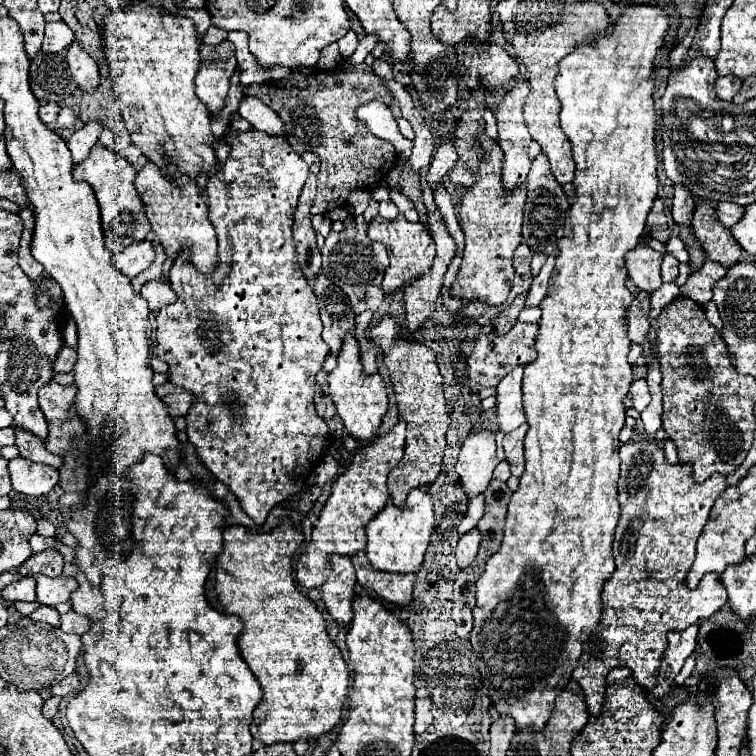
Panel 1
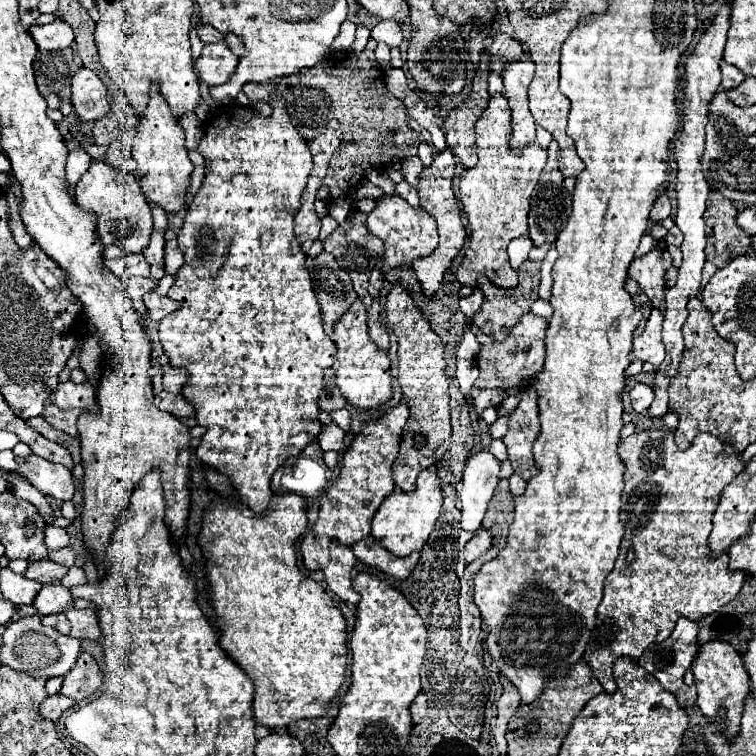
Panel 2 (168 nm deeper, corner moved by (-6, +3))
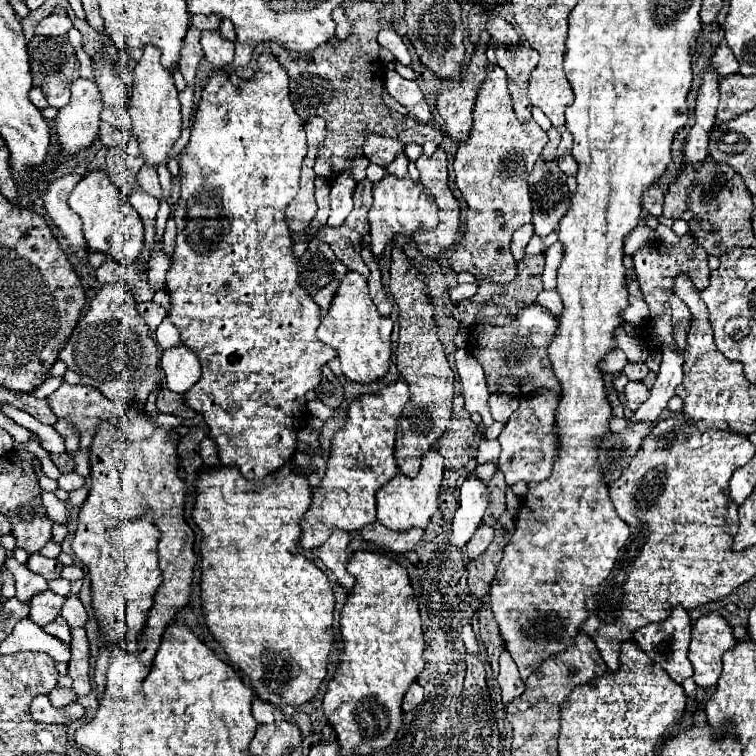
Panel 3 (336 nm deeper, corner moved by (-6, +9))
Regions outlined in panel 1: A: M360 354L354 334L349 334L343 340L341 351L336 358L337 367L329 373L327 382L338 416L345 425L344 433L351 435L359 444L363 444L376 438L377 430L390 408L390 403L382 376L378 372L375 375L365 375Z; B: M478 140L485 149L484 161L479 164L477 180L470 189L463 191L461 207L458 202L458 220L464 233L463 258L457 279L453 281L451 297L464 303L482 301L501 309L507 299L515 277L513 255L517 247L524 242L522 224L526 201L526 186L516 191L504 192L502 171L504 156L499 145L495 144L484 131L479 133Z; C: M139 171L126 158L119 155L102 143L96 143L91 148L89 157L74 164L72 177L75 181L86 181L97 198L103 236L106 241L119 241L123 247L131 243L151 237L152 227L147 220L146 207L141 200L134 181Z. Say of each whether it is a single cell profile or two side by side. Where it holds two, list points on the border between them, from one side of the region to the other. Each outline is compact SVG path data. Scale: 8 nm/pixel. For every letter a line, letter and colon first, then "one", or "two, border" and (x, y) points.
A: one
B: one
C: one

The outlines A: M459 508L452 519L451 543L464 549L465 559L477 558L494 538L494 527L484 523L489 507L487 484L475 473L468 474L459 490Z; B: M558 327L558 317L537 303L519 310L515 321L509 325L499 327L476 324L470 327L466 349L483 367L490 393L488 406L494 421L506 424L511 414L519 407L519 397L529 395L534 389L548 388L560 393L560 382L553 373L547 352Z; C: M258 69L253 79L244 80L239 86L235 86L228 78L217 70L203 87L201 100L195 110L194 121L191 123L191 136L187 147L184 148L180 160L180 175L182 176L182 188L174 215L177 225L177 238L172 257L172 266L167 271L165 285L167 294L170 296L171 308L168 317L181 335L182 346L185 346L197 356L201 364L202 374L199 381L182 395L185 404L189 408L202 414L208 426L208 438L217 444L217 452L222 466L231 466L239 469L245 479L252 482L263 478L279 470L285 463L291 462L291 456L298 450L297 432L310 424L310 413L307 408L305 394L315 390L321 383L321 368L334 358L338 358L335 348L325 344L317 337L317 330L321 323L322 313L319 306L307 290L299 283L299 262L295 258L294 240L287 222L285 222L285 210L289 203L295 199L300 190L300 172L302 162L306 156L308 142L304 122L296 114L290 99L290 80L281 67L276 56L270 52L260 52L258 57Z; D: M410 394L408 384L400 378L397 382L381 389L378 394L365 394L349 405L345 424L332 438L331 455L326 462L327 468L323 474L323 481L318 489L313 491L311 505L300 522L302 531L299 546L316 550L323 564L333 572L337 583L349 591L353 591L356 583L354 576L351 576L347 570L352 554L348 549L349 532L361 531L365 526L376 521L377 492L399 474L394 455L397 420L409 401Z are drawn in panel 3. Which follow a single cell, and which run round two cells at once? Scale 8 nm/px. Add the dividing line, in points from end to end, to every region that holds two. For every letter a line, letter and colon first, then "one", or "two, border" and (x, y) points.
A: two, border (483, 522), (472, 535), (462, 547)
B: two, border (490, 393), (507, 393), (518, 398)
C: one
D: two, border (348, 532), (344, 529), (334, 528), (317, 550)

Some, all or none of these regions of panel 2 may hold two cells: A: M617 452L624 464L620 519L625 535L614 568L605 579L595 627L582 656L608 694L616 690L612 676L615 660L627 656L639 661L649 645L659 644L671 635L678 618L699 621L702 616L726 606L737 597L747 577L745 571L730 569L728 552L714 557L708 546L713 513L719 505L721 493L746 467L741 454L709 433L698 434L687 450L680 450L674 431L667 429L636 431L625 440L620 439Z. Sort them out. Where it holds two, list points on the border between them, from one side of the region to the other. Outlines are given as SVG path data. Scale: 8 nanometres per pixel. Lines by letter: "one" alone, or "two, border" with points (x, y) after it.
A: one

